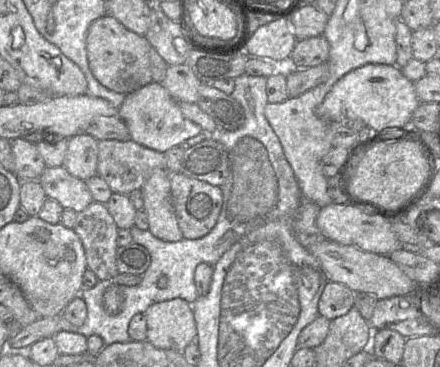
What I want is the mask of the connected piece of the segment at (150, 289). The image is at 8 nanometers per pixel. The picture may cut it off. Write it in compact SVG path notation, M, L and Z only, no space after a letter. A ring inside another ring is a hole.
M243 74L234 78L235 88L231 96L240 103L245 113L245 123L235 131L217 130L209 134L221 142L228 153L227 180L221 187L223 205L219 218L212 230L204 237L177 242L166 242L156 238L149 230L140 230L136 226L130 229L133 243L145 247L151 257L151 263L142 280L135 286L121 286L125 296L123 310L114 316L103 308L103 294L113 284L109 281L98 281L90 289L82 289L79 296L87 307L87 318L83 325L75 326L62 316L59 317L59 331L82 334L85 337L97 335L104 345L127 343L132 341L128 326L132 317L145 313L154 303L176 298L185 300L190 305L199 297L194 284L194 272L198 264L207 263L214 266L221 256L242 237L256 228L273 220L289 220L297 241L305 248L326 239L316 225L320 208L315 202L307 199L300 190L293 169L287 161L280 140L265 117L267 100L267 77ZM160 276L166 276L166 288L157 287Z

